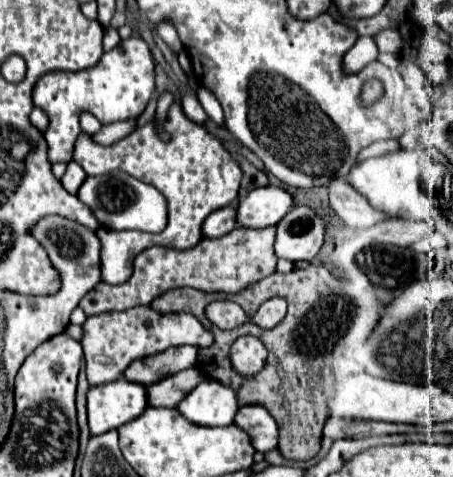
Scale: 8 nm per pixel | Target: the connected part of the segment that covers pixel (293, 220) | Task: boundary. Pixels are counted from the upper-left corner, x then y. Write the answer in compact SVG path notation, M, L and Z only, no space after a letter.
M293 207L277 225L275 253L281 259L311 261L325 241L325 221L313 209Z

